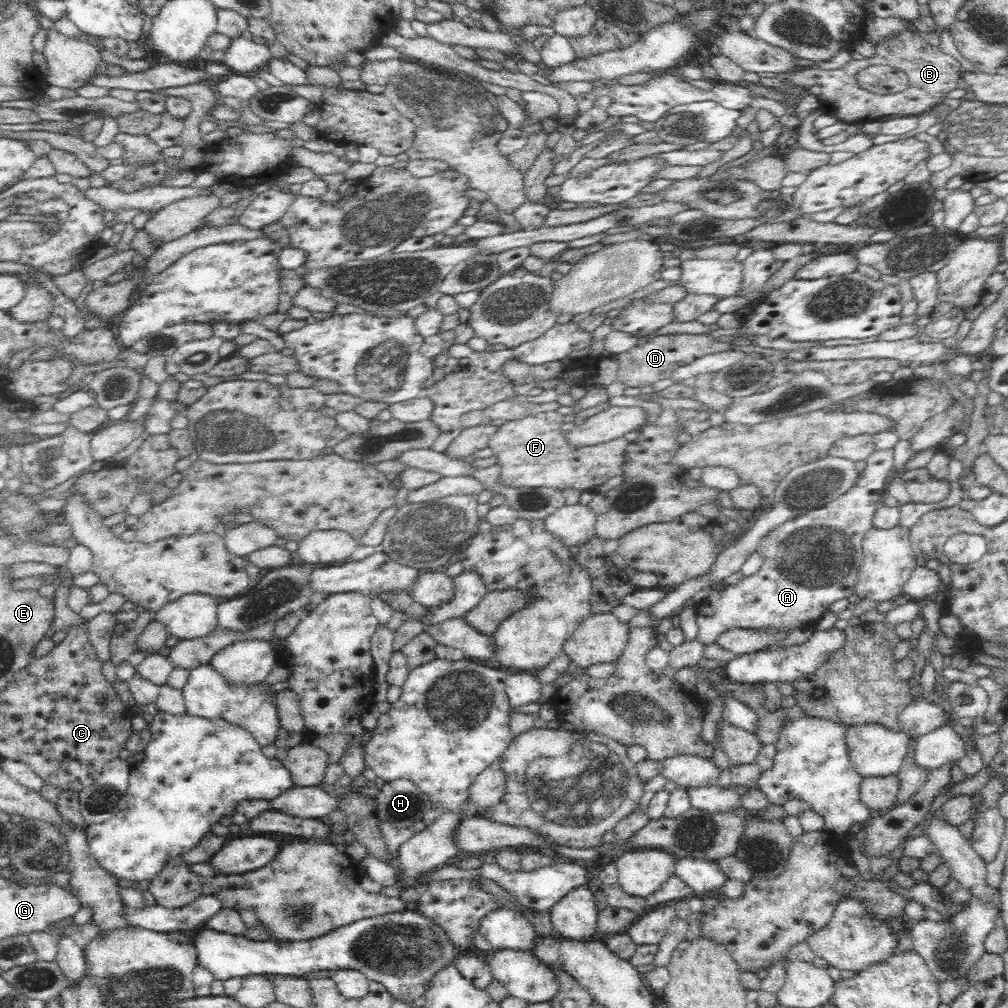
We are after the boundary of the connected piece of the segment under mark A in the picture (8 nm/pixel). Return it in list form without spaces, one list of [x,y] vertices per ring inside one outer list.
[[[875,449],[875,451],[865,461],[867,467],[860,472],[860,475],[856,479],[854,486],[852,486],[852,488],[849,488],[844,494],[841,494],[838,498],[827,502],[823,507],[811,510],[810,512],[801,514],[796,518],[783,522],[784,524],[780,524],[778,528],[770,530],[770,532],[764,536],[764,539],[760,541],[756,547],[756,551],[763,558],[763,564],[757,573],[748,577],[744,577],[735,585],[726,585],[719,591],[713,590],[712,594],[710,594],[710,596],[708,596],[708,598],[706,598],[706,600],[704,600],[704,602],[698,606],[698,608],[695,608],[695,614],[698,614],[698,620],[696,620],[696,622],[699,628],[695,639],[698,642],[704,645],[714,644],[720,634],[730,629],[770,631],[770,633],[779,633],[782,631],[782,633],[787,636],[796,628],[814,628],[814,625],[816,625],[816,622],[818,622],[822,614],[824,614],[824,612],[830,608],[830,604],[836,602],[836,600],[842,600],[842,598],[848,598],[848,596],[855,594],[854,586],[856,586],[859,568],[863,559],[862,540],[864,539],[864,536],[869,532],[869,530],[873,528],[873,516],[877,510],[876,502],[882,498],[881,494],[883,493],[882,488],[884,488],[884,484],[887,484],[893,476],[893,449]]]

